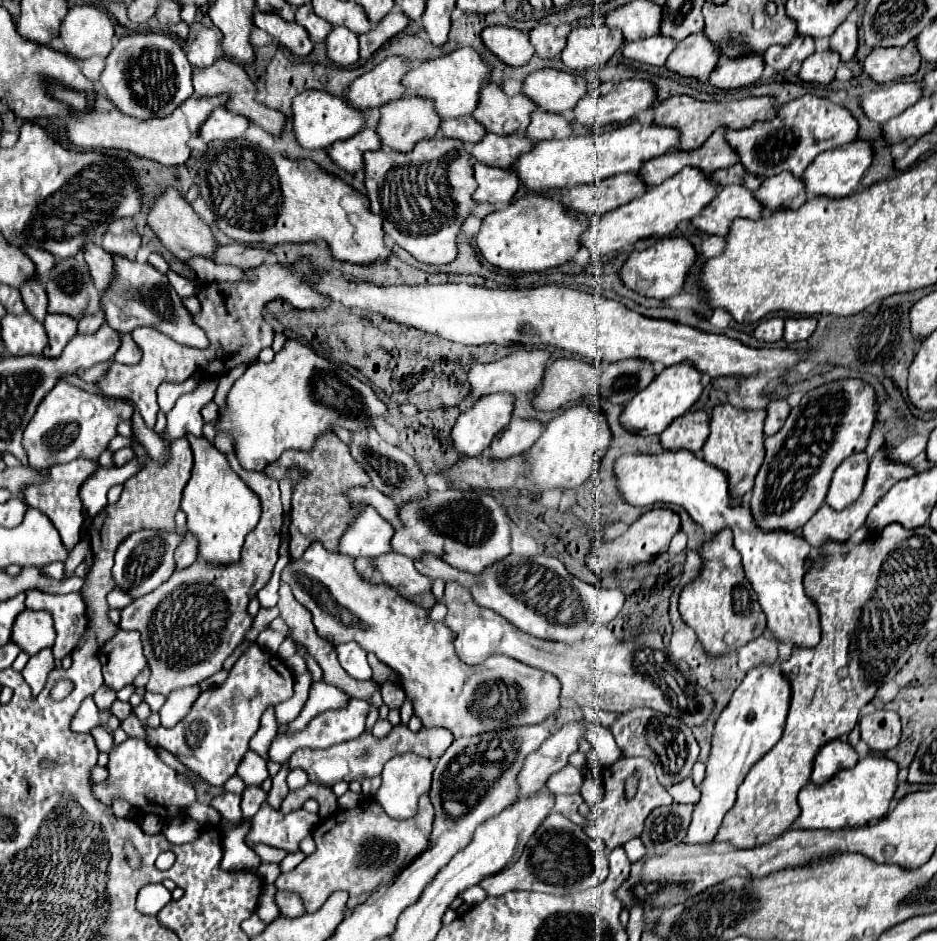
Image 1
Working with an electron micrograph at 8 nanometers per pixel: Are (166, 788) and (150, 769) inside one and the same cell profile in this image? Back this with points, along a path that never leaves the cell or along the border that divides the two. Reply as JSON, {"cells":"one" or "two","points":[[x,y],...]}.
{"cells":"one","points":[[157,780]]}

